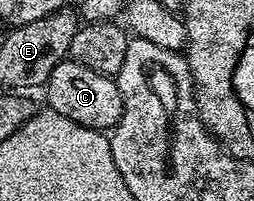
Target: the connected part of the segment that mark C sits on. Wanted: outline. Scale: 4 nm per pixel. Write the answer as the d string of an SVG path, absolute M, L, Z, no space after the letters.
M67 57L56 65L46 81L45 91L46 106L61 113L61 117L69 117L69 121L77 121L77 125L85 125L94 131L107 133L121 121L123 102L118 82L112 76L102 75L81 65L76 59Z

